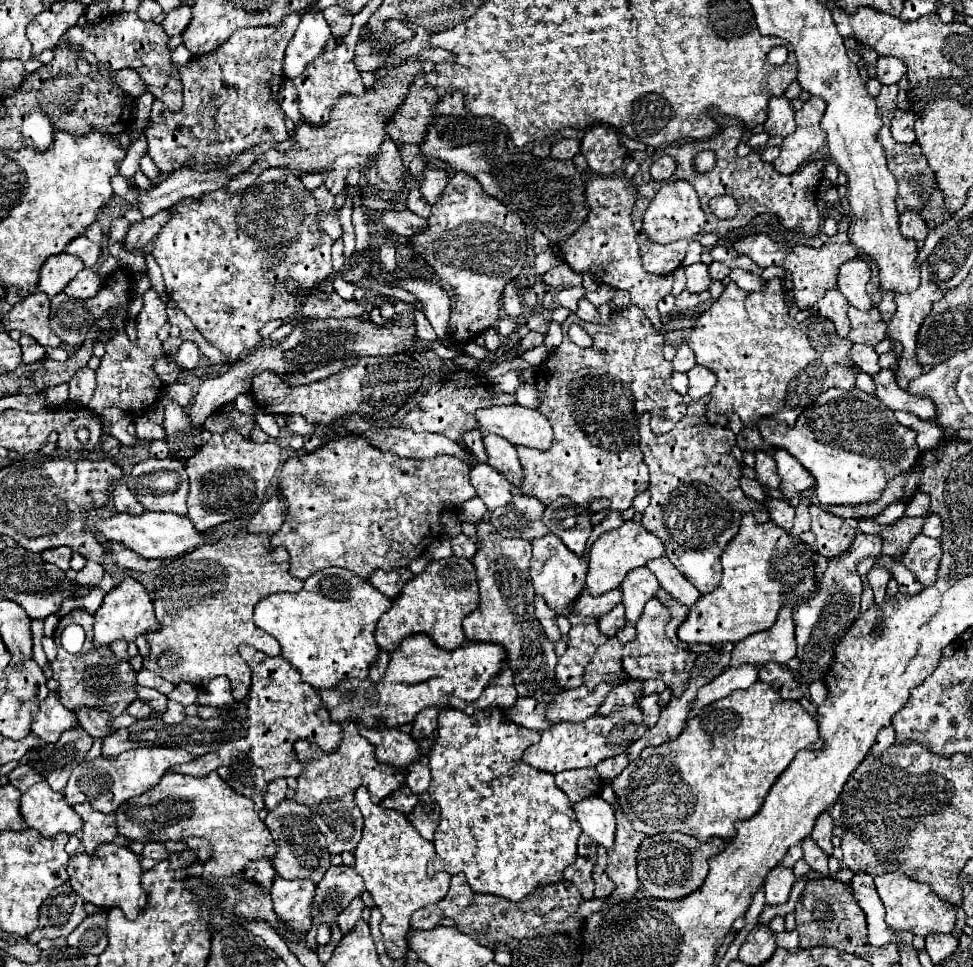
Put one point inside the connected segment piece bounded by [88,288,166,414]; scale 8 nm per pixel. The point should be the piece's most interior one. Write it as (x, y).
(126, 380)

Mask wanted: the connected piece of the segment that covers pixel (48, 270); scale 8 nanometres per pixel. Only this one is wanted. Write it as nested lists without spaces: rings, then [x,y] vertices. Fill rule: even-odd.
[[[64,252],[50,256],[42,264],[38,290],[46,292],[48,296],[56,296],[70,282],[70,278],[74,278],[82,268],[84,268],[84,264],[76,256],[70,256],[70,254],[64,254]]]

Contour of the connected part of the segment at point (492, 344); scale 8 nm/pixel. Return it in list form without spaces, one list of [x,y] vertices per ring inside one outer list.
[[[489,328],[482,333],[485,341],[485,346],[490,352],[496,352],[501,346],[501,340],[498,336],[498,332],[494,328]]]

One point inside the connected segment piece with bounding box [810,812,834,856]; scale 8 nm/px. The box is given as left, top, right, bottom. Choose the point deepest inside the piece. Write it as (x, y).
(822, 832)

